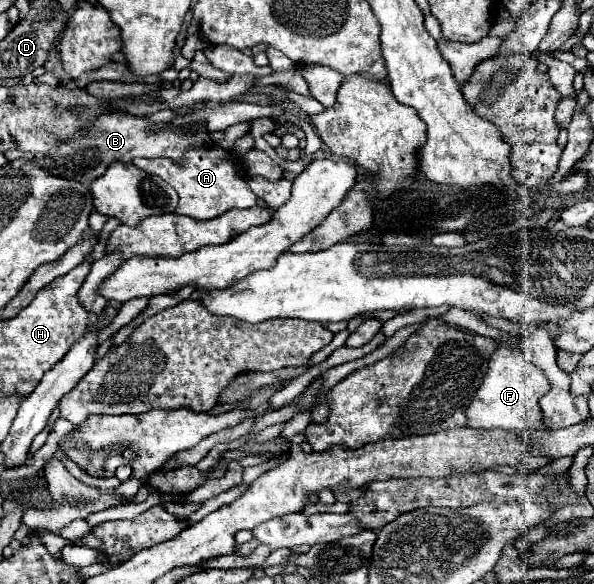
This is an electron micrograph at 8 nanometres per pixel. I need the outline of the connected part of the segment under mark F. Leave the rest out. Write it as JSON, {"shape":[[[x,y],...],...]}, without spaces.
{"shape":[[[500,346],[490,358],[488,374],[480,384],[472,404],[466,410],[468,426],[502,428],[502,430],[542,430],[542,412],[538,400],[550,390],[548,378],[534,366],[532,358],[516,346]]]}

